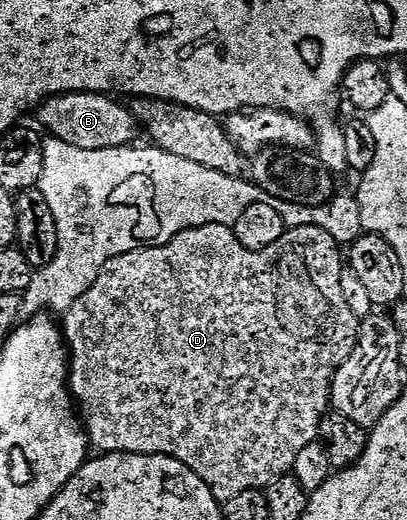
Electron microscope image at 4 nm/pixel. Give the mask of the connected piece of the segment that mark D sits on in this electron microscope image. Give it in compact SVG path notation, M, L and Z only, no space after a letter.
M209 224L208 226L184 230L178 234L176 238L172 238L172 242L168 242L164 246L132 250L128 254L120 254L116 258L109 260L100 270L100 274L95 278L92 287L89 288L72 307L65 309L64 312L64 316L66 316L66 324L64 320L66 347L72 357L70 362L70 391L76 401L77 407L80 409L80 416L84 421L86 434L90 438L91 445L102 454L107 452L127 452L128 454L160 454L161 456L176 458L180 462L184 462L184 466L188 466L196 474L200 474L200 478L204 478L204 482L212 490L212 494L219 502L236 498L236 494L244 494L253 488L265 490L270 484L280 479L281 476L287 475L287 473L293 469L300 450L304 450L304 446L313 444L319 439L322 420L332 408L330 391L332 390L333 379L336 378L337 371L340 370L341 364L349 358L354 347L358 344L360 318L356 314L352 314L352 306L348 306L348 301L344 298L344 286L342 285L343 267L343 249L337 241L334 240L332 234L326 233L324 229L318 228L315 225L291 227L284 232L279 241L272 243L266 249L248 250L247 246L242 246L237 240L237 234L231 225Z

